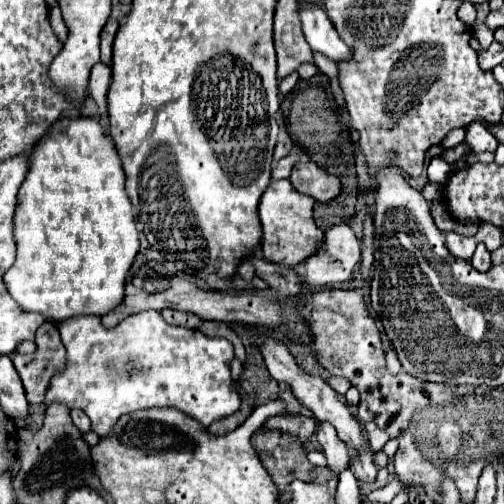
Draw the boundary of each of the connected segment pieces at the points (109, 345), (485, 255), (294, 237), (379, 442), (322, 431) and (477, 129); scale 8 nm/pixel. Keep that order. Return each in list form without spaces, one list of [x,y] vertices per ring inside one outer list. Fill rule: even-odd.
[[[142,311],[130,315],[114,329],[102,327],[100,317],[92,315],[70,317],[68,321],[62,321],[58,329],[68,351],[66,369],[64,373],[56,373],[52,377],[50,389],[46,393],[46,405],[60,401],[68,407],[82,409],[92,421],[92,431],[96,431],[100,437],[106,437],[122,415],[138,409],[174,407],[208,427],[212,421],[228,417],[240,407],[240,397],[232,391],[230,361],[234,359],[234,349],[228,339],[208,339],[196,329],[172,327],[162,319],[158,311]]]
[[[483,242],[478,243],[478,249],[476,249],[476,253],[474,253],[474,257],[472,257],[470,263],[478,271],[488,271],[492,266],[491,253],[487,250]]]
[[[290,179],[272,181],[268,189],[264,191],[260,199],[260,221],[264,231],[264,241],[261,249],[264,259],[270,263],[282,263],[286,267],[300,265],[300,261],[306,261],[320,249],[320,237],[324,237],[324,231],[320,231],[312,217],[312,207],[316,199],[310,195],[304,195],[296,191],[290,183]]]
[[[366,423],[366,435],[368,435],[368,441],[370,441],[372,451],[374,451],[374,449],[380,451],[380,449],[386,445],[386,441],[390,439],[388,433],[384,433],[384,431],[382,431],[378,425],[374,425],[374,423]]]
[[[320,423],[316,429],[316,439],[322,445],[328,465],[338,473],[346,471],[348,463],[350,463],[350,453],[348,453],[348,447],[344,445],[344,441],[338,439],[336,429],[332,429],[332,425],[328,425],[328,423]]]
[[[474,121],[472,125],[466,127],[466,143],[472,147],[472,153],[482,153],[482,151],[494,153],[498,147],[496,137],[480,121]]]

